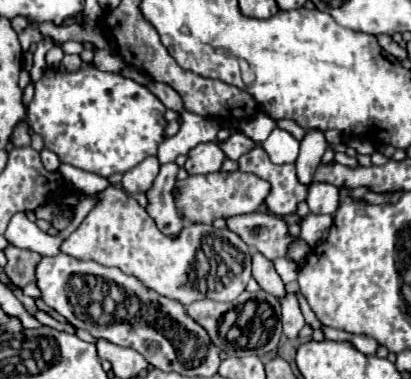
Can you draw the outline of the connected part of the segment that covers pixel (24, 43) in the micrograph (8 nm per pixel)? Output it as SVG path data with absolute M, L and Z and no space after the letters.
M32 26L28 27L28 30L23 30L18 33L18 38L20 40L22 50L26 52L29 50L32 43L37 43L42 40L42 34L38 32L38 28L36 28L36 26Z

